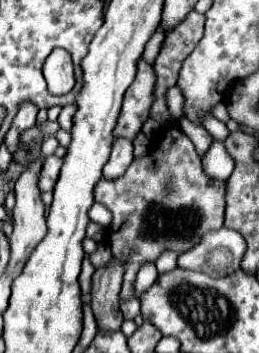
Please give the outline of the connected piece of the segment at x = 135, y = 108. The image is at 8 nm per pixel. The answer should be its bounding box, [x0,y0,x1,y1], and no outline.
[113,58,155,140]

